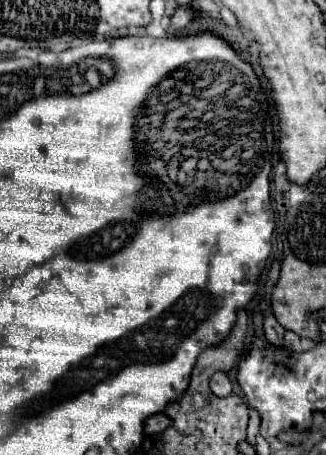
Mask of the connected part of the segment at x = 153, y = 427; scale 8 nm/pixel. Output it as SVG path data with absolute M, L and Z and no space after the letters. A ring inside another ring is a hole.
M156 414L156 416L150 416L146 422L144 422L144 434L158 434L158 432L164 432L166 426L168 426L168 416L164 414Z

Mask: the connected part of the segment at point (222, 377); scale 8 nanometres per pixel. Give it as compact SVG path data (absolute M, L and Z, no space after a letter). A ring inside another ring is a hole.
M214 372L210 376L210 390L216 396L228 396L232 392L232 384L230 384L230 380L228 380L228 376L224 372Z

